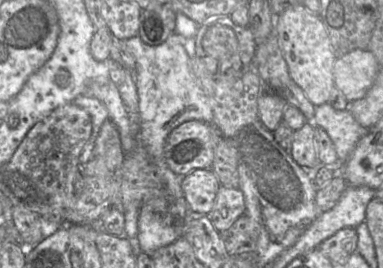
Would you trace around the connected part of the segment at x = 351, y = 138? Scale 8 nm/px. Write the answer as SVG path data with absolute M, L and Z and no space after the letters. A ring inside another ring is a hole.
M328 102L315 107L313 123L330 137L342 171L357 142L367 133L367 129L354 119L347 108L336 110Z

